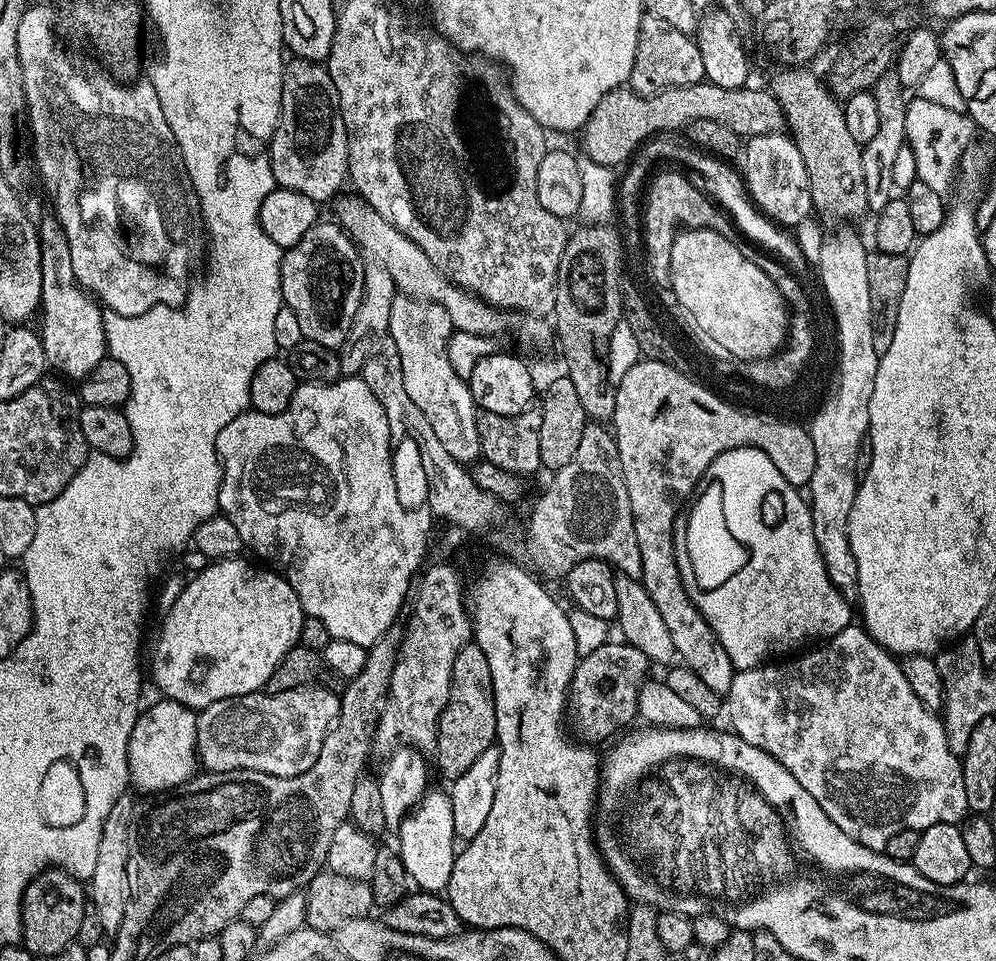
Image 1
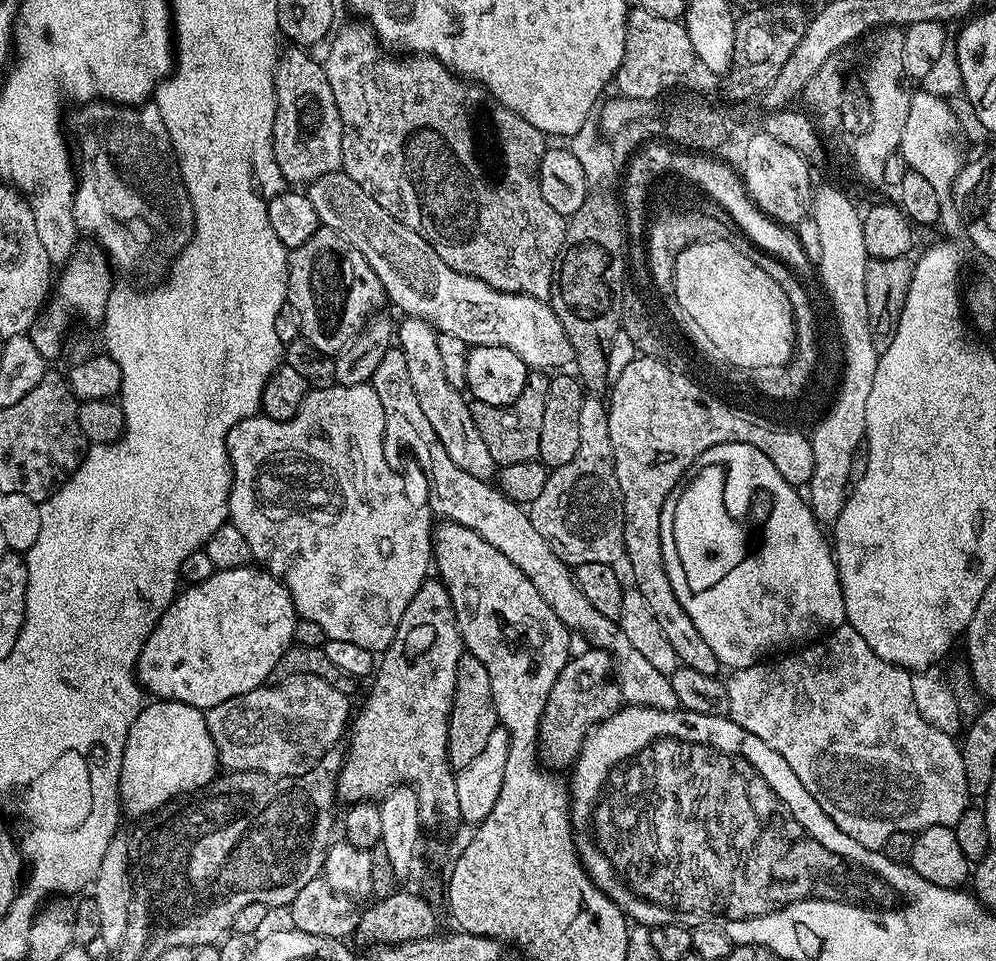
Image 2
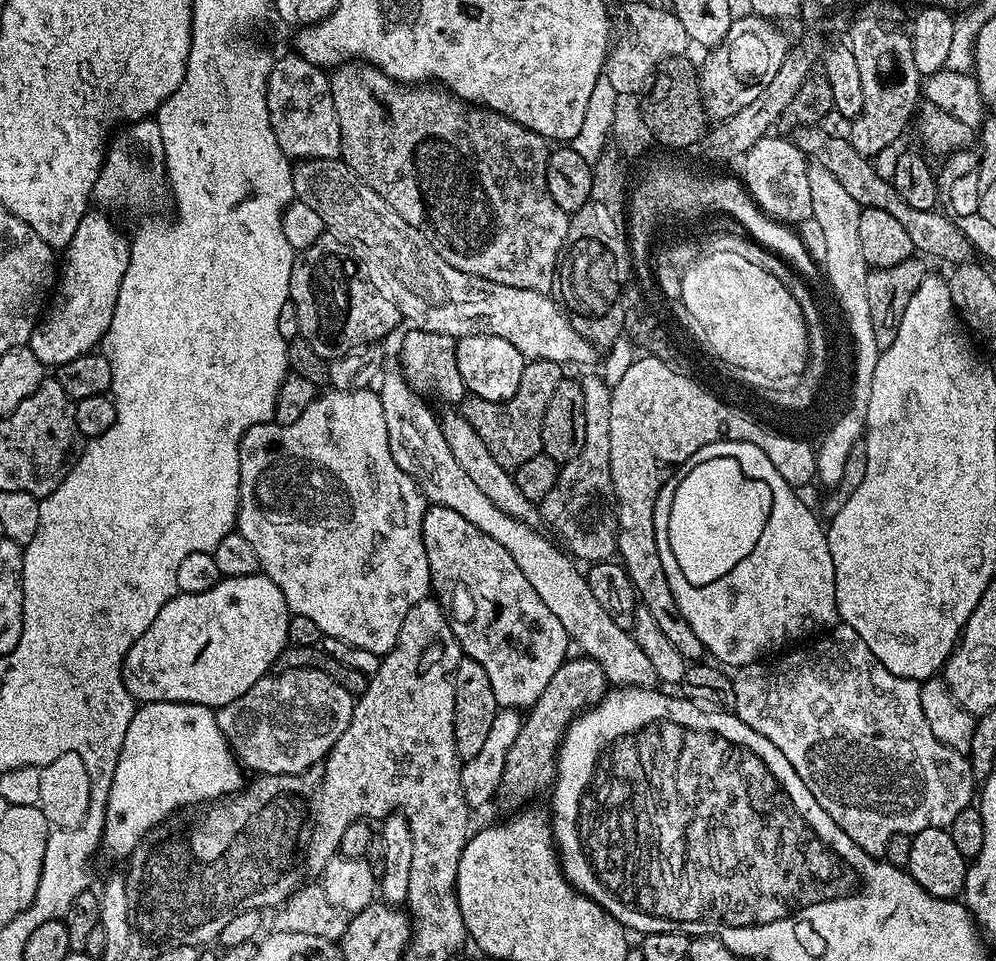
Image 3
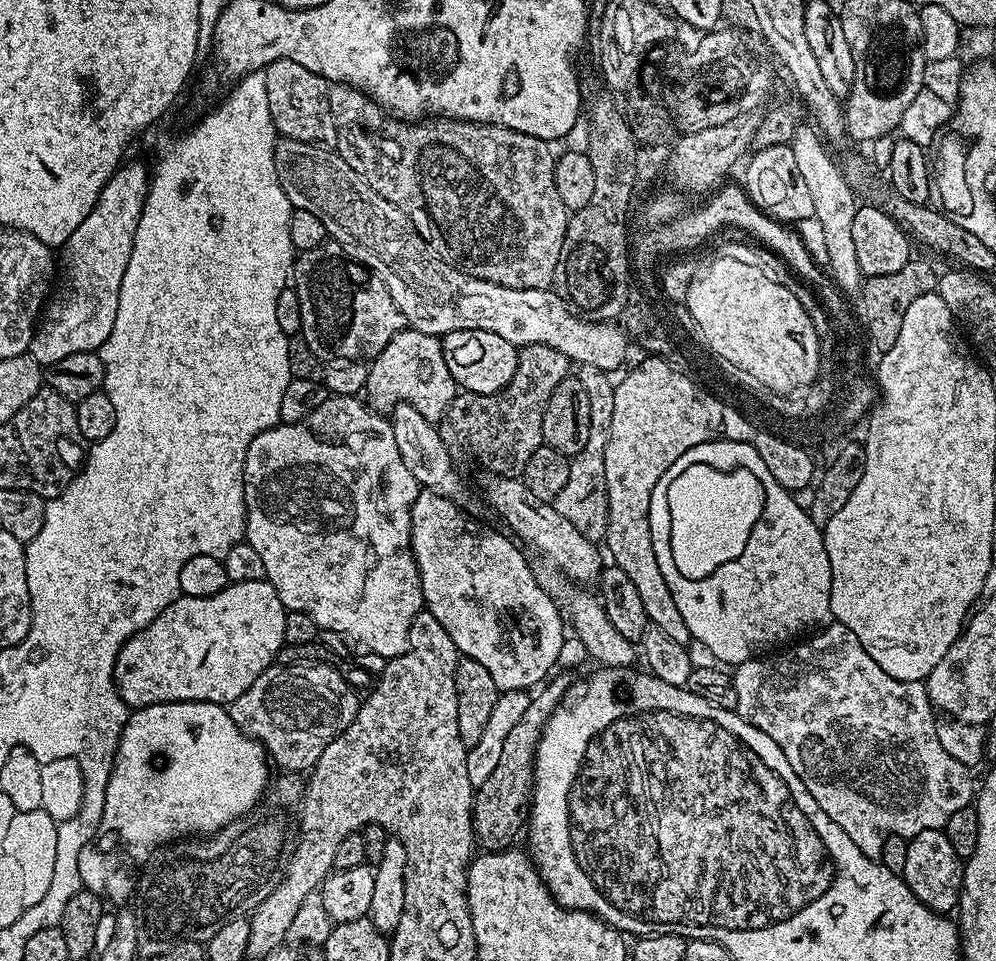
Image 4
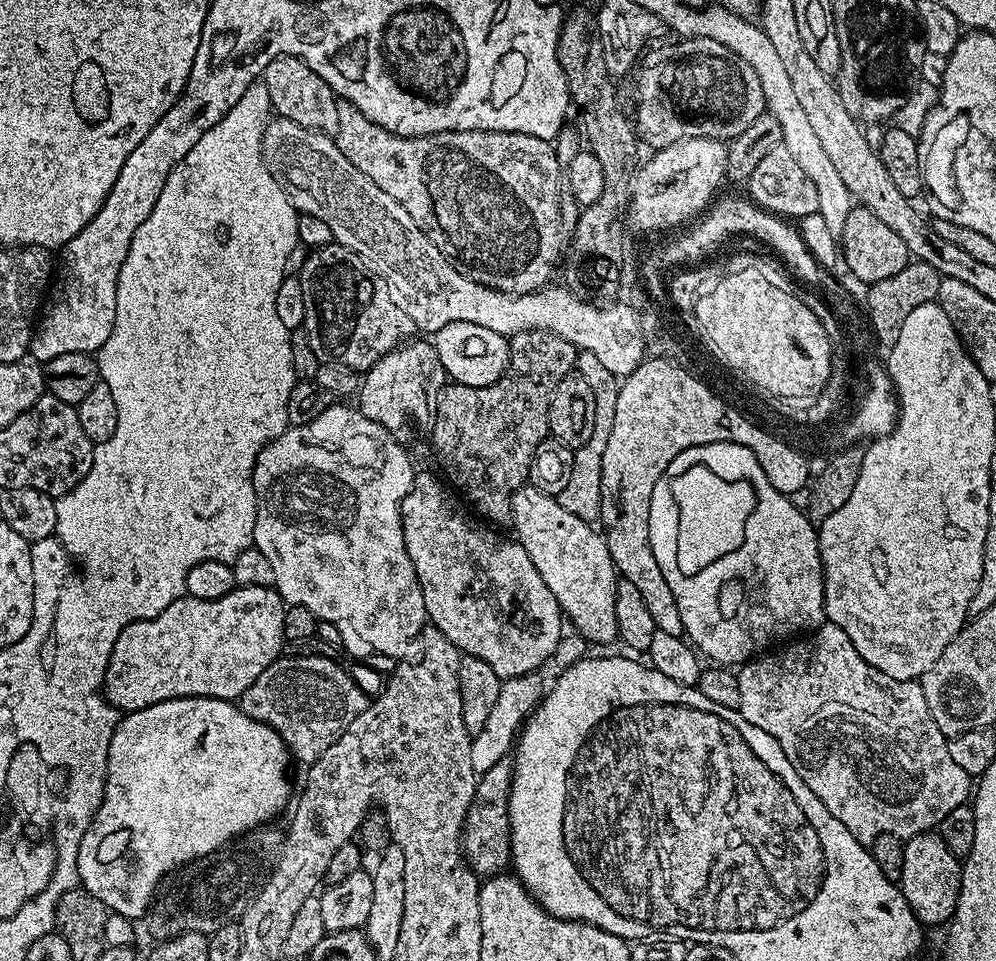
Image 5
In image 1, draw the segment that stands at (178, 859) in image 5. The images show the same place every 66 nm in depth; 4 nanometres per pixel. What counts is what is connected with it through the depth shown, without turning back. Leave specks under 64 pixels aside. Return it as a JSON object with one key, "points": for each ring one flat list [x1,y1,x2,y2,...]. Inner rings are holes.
{"points":[[167,698,141,711,128,747,128,774,135,787,137,784,144,792,164,794,197,775,196,717,193,709]]}

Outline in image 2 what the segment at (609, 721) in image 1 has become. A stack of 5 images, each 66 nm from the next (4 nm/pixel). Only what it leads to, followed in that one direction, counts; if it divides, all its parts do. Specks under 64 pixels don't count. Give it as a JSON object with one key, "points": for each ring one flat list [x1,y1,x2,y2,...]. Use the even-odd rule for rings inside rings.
{"points":[[589,647,588,652,570,658,566,662,562,674,558,674,558,682,554,682,554,686,550,690,550,698,546,702,546,710,540,719,538,755,541,761,552,770,567,769,575,761,589,732,596,725,602,723,603,720,610,718,615,712,619,712,621,707,620,681,616,678,612,655,602,648]]}

